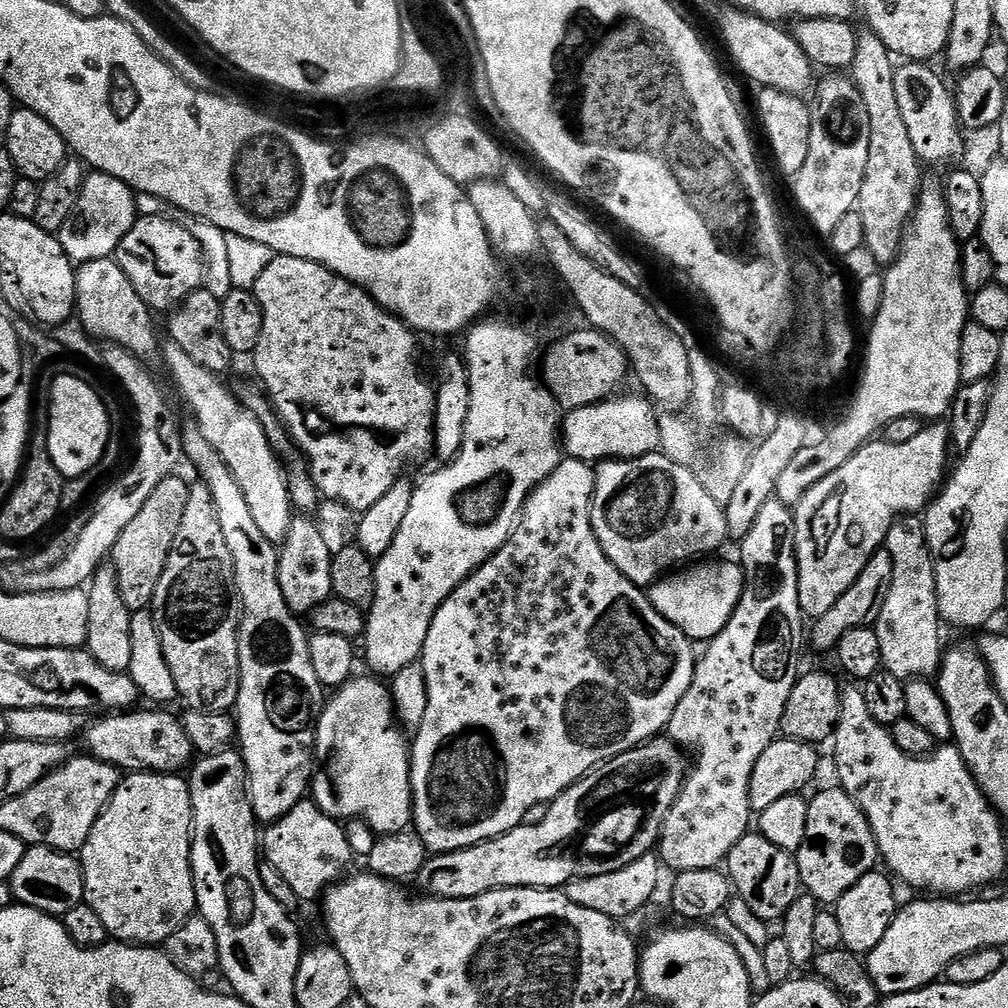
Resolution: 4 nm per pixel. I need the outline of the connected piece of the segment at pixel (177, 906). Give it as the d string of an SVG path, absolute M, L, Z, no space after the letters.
M134 772L125 775L114 790L114 794L98 818L98 822L94 822L83 848L78 853L78 859L80 869L84 871L84 903L90 906L90 910L97 912L99 920L106 926L109 937L113 941L126 944L163 945L174 934L174 930L178 930L187 920L192 919L197 911L196 891L192 877L192 795L188 789L188 780L180 774L163 772Z

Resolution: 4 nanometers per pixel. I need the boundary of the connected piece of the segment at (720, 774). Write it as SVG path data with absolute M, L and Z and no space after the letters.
M775 498L768 500L758 511L758 518L754 519L754 526L751 527L750 532L746 534L744 540L739 541L738 548L740 548L738 560L744 570L744 593L730 618L730 622L726 622L724 629L713 640L707 641L705 648L708 649L702 652L702 655L696 661L696 669L694 670L694 678L690 682L690 690L686 690L686 694L682 694L682 702L678 702L678 706L674 710L666 729L667 739L674 741L675 744L680 745L681 749L687 750L689 753L691 753L690 751L696 752L696 768L689 767L687 769L684 782L680 786L678 798L674 802L674 806L670 806L670 814L666 814L664 824L660 827L658 855L661 865L667 871L669 868L672 874L679 874L686 870L720 868L727 861L730 850L734 850L734 845L750 830L751 824L748 823L751 820L753 823L754 820L752 803L750 802L750 774L754 774L754 762L758 762L758 758L762 758L762 750L766 750L766 746L770 746L772 741L781 735L780 723L782 722L782 714L786 710L786 702L790 702L790 690L794 690L796 681L802 675L800 651L803 650L804 644L806 648L806 624L804 628L806 617L800 611L800 599L798 598L796 518L793 509L789 505L783 504L781 500Z

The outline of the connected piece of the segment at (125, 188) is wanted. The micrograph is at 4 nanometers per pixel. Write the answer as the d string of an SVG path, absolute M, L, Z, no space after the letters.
M89 171L84 178L82 194L78 194L78 206L74 206L74 214L66 218L66 226L62 226L58 234L62 250L66 250L77 265L109 259L136 222L136 195L126 182L105 172Z

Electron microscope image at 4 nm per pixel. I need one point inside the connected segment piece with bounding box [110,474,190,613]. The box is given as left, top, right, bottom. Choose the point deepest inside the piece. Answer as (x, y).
(139, 557)

